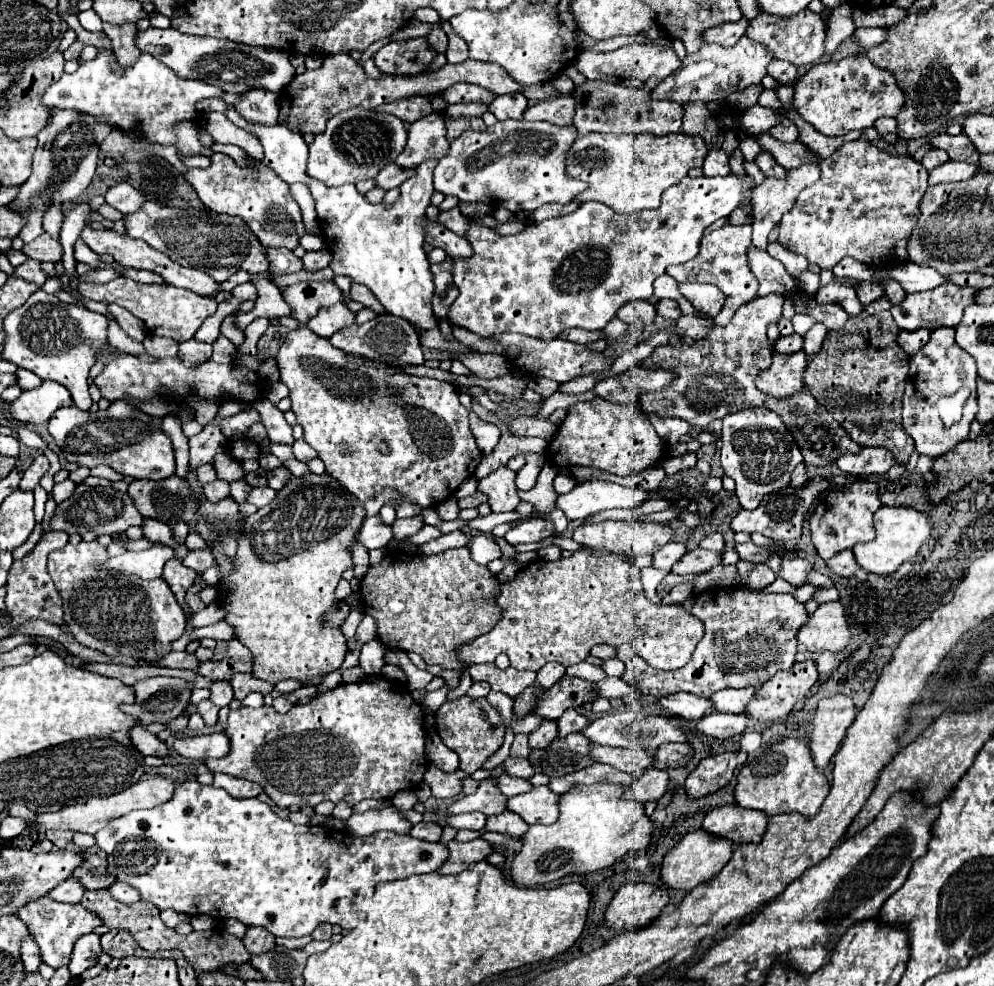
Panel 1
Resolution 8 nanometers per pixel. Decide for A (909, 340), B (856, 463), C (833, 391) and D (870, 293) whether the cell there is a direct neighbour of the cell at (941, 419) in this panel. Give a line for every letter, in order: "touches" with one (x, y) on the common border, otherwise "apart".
A: touches (923, 346)
B: apart
C: touches (901, 407)
D: apart

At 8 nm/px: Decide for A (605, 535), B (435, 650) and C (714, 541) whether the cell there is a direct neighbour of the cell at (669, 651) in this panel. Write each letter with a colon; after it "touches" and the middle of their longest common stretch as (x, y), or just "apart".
A: touches (609, 551)
B: touches (484, 633)
C: apart

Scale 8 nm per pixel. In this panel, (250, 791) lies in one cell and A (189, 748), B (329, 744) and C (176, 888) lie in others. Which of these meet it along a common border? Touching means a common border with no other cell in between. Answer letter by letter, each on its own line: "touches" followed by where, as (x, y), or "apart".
A: apart
B: touches (240, 777)
C: touches (231, 794)

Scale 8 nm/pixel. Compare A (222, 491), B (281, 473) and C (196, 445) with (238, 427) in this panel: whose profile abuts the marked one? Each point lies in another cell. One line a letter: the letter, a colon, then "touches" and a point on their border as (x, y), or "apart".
A: apart
B: apart
C: touches (221, 432)

